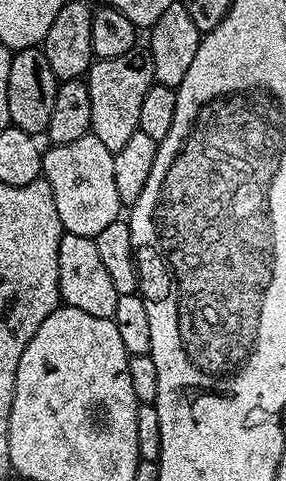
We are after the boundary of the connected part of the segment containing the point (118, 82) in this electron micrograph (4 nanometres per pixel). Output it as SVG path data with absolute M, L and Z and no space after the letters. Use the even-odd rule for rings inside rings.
M135 55L95 60L85 76L91 103L91 132L101 138L101 142L105 142L112 154L121 150L121 146L125 146L125 142L129 142L129 138L138 129L141 102L153 83L148 61Z

